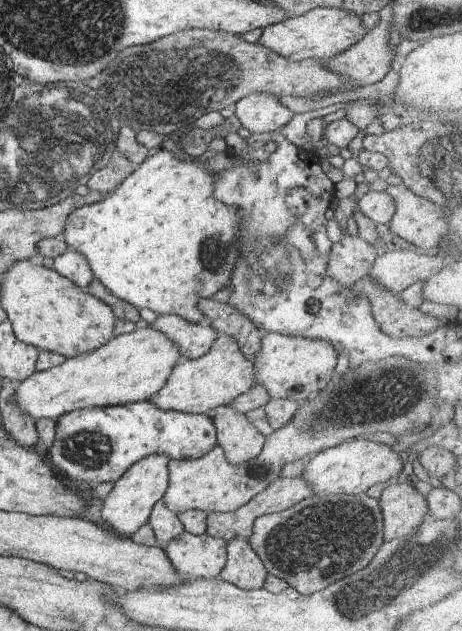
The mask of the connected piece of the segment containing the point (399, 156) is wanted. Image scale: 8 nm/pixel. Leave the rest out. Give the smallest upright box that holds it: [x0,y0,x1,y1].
[363,126,428,174]

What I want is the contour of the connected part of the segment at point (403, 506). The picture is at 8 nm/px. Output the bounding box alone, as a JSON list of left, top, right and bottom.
[379,483,428,540]

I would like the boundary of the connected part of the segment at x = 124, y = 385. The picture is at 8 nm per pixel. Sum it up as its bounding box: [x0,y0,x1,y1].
[16,326,182,422]

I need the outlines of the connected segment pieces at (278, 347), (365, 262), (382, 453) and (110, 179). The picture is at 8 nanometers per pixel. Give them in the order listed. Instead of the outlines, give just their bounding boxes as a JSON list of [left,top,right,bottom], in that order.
[[254,331,338,402],[328,234,379,287],[301,439,403,496],[87,149,134,194]]

